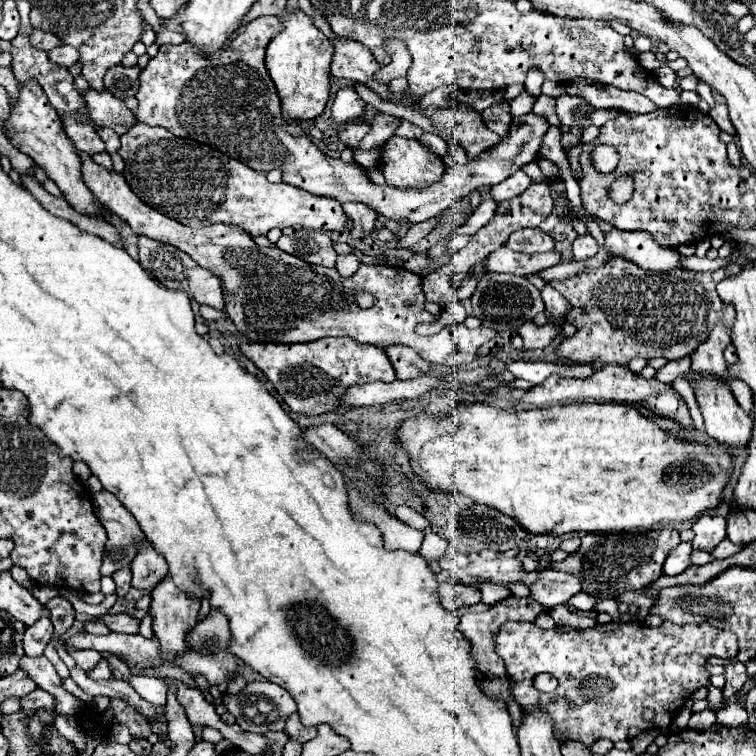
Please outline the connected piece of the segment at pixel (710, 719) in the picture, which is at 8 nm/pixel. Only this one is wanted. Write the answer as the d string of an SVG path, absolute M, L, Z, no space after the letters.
M703 710L703 712L691 716L691 720L689 720L689 728L691 728L691 730L699 730L699 732L703 732L703 730L711 728L715 723L715 714L713 714L711 710Z

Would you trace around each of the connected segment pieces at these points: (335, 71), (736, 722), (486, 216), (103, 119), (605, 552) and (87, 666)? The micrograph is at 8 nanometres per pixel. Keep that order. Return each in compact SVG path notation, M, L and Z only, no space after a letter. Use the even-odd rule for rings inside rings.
M337 36L331 44L335 48L331 60L331 74L335 78L367 84L367 80L371 80L371 72L379 70L379 64L375 64L375 58L363 48L363 44L345 36Z
M729 704L717 712L717 722L723 726L741 726L741 722L747 722L747 710L741 704Z
M483 200L483 202L473 210L471 218L467 220L467 224L455 228L453 232L455 232L455 234L473 234L475 230L479 230L483 224L487 224L487 222L493 218L495 210L497 210L497 202L495 202L495 200Z
M95 90L85 92L85 102L89 106L91 118L101 126L113 128L117 134L125 134L135 124L135 116L125 106L125 102L113 98L113 94L107 90L105 92L95 92Z
M675 528L659 530L629 530L629 532L611 532L611 534L585 534L581 546L567 560L555 562L555 570L571 572L579 576L583 590L591 596L615 598L629 590L641 590L649 582L657 580L663 574L663 562L673 548L679 544L679 532Z
M79 650L79 652L69 652L69 654L77 662L77 666L83 668L85 672L93 670L99 664L99 652L97 650Z

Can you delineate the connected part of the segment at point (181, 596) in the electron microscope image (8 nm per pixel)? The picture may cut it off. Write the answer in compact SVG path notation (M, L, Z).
M165 576L151 592L151 612L155 616L153 632L161 642L161 654L175 658L185 650L185 632L197 622L201 602L175 586L171 576Z

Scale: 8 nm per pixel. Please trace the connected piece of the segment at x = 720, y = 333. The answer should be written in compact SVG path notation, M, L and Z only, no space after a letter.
M717 324L713 332L709 334L709 340L699 344L699 348L691 354L691 370L693 374L711 374L723 382L735 380L727 370L727 360L723 356L725 348L731 344L729 338L731 330L727 330L723 324Z

